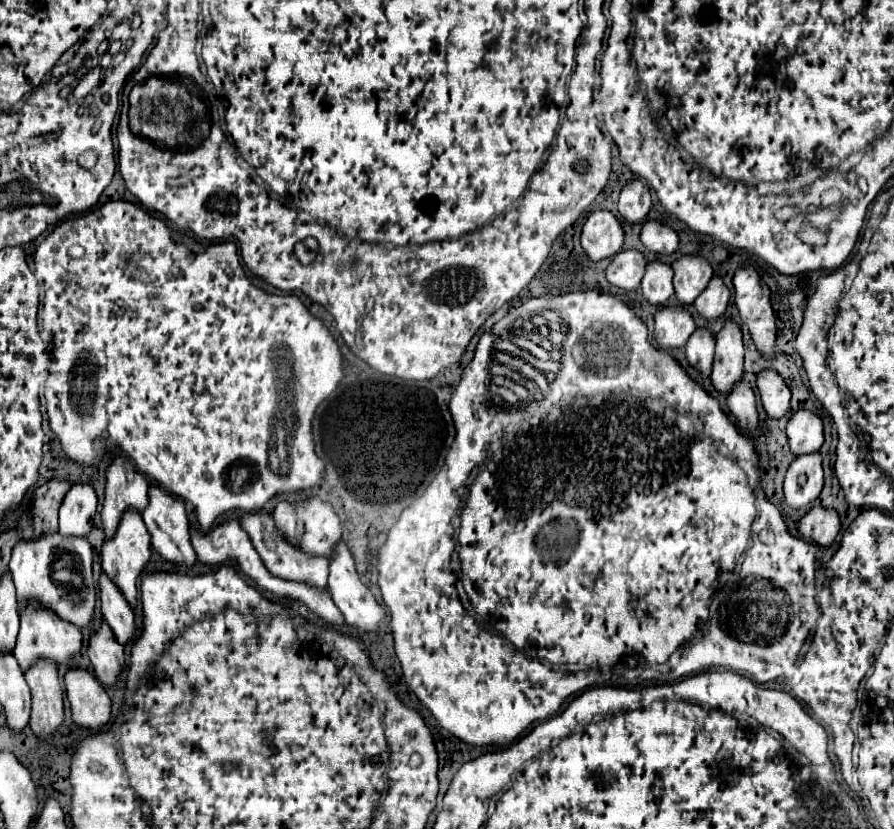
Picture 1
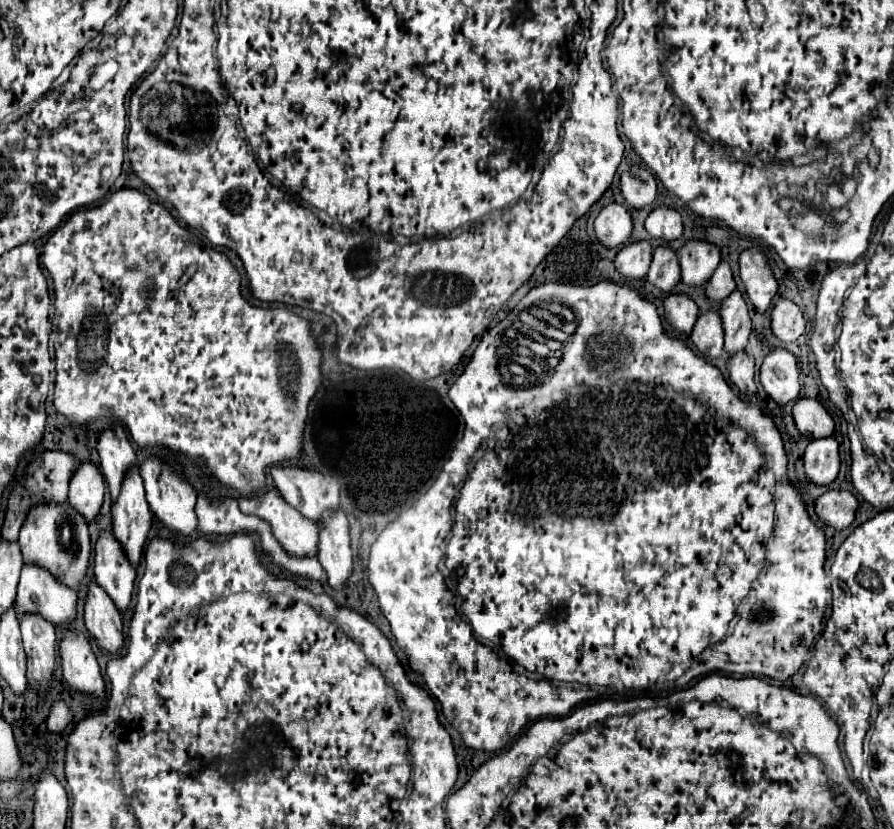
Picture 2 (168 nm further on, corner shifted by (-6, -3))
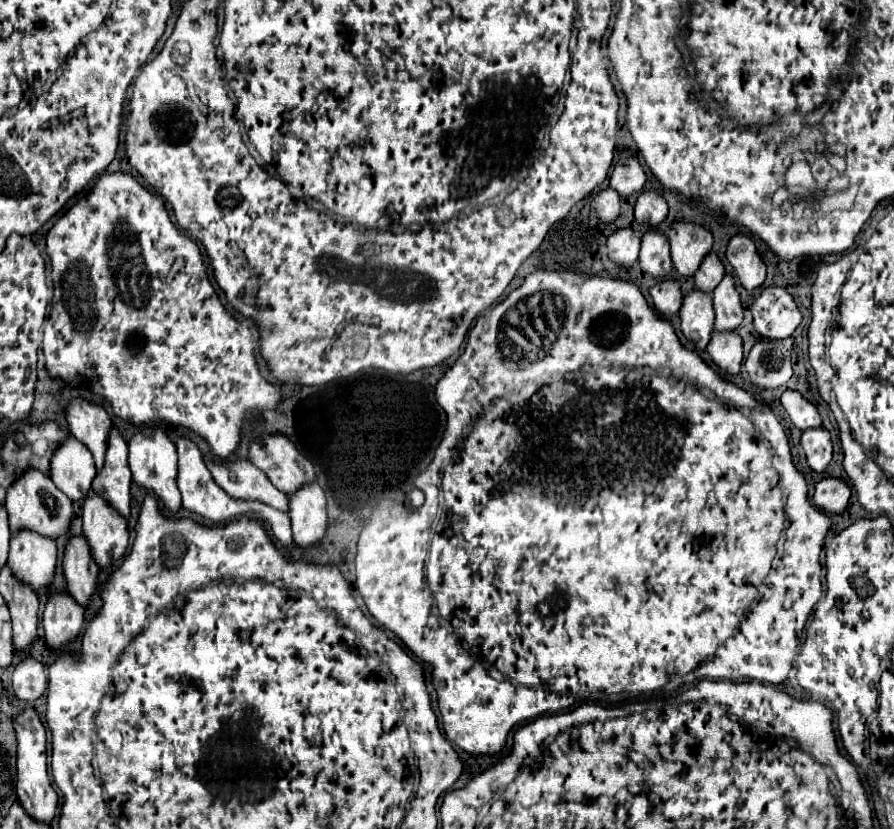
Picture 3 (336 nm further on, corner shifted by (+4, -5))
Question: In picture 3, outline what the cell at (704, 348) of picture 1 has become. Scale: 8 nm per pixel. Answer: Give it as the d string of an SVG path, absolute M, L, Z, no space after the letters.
M692 290L684 296L680 316L680 330L696 350L706 350L714 330L712 296L702 290Z

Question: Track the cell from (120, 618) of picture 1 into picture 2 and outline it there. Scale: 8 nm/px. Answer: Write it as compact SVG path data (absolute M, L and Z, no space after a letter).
M112 534L100 536L94 556L94 574L98 586L112 598L118 610L126 610L134 592L136 572L128 566L126 556L122 554L118 542Z

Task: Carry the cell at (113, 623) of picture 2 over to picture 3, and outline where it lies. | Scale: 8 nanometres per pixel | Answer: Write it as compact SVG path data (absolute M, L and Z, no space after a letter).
M82 534L70 538L64 550L64 576L68 582L68 590L78 604L86 606L90 602L90 596L98 586L98 570L100 568L92 558L86 538Z

